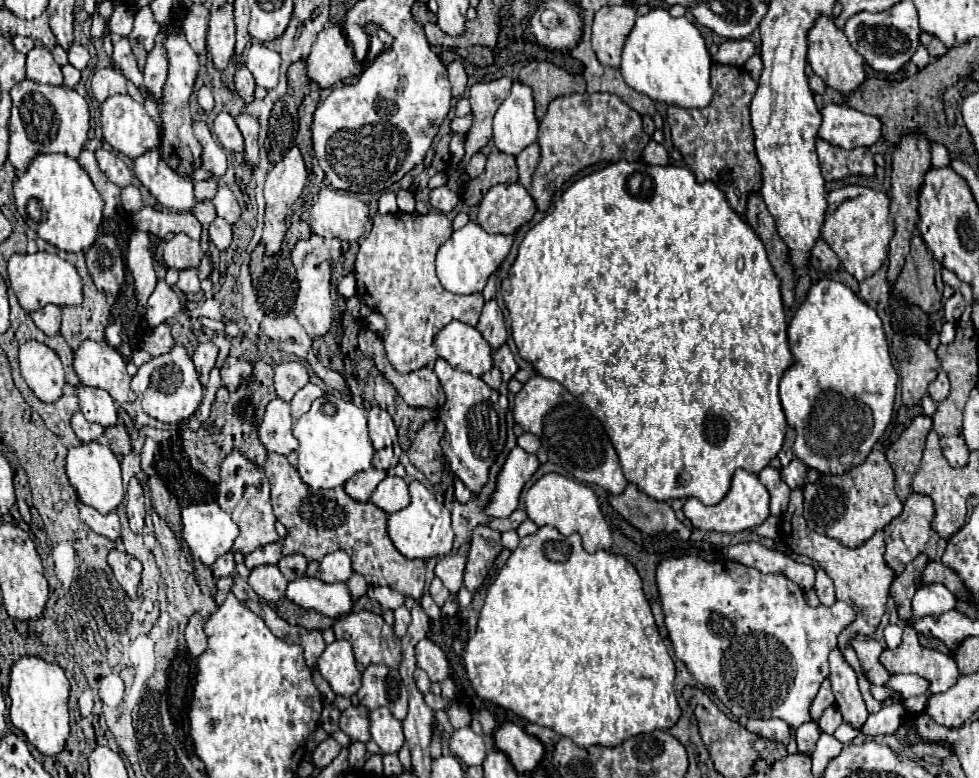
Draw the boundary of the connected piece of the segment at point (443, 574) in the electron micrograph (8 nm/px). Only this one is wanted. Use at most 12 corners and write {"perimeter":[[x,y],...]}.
{"perimeter":[[469,543],[437,561],[435,575],[451,595],[463,585]]}

